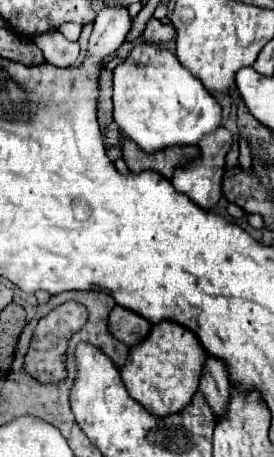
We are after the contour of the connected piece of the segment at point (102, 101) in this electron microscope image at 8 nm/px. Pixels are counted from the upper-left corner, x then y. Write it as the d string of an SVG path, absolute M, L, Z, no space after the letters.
M103 69L101 75L101 97L99 97L99 123L101 123L101 131L103 131L103 139L105 139L105 131L107 131L107 123L111 121L111 73L107 69Z

